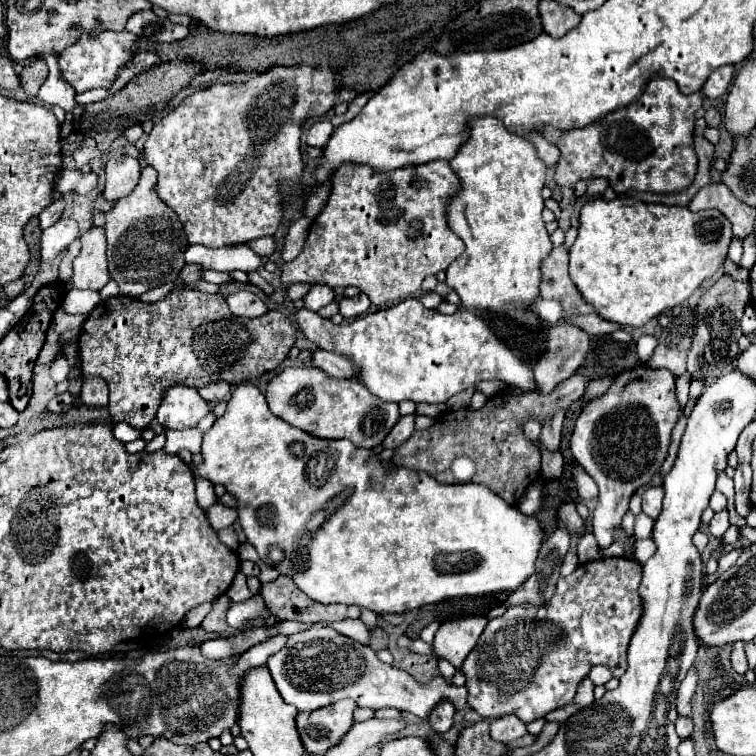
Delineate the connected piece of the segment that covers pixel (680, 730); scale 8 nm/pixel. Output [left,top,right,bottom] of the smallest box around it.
[675,716,694,739]

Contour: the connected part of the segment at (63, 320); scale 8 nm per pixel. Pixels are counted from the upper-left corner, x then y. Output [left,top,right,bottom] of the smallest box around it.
[54,307,86,333]

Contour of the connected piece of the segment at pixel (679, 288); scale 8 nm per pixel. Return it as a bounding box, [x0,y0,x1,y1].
[570,199,732,327]

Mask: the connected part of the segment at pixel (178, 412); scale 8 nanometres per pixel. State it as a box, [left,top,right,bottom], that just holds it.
[156,385,210,429]

